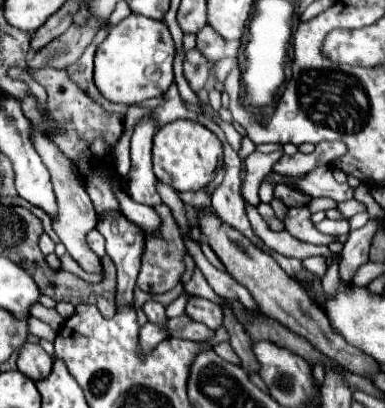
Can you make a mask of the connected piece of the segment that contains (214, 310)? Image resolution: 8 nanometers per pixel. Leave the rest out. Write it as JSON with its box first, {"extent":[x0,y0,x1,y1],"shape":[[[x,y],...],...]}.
{"extent":[185,295,223,331],"shape":[[[189,295],[185,313],[187,313],[193,321],[205,323],[205,325],[207,325],[209,329],[213,329],[213,331],[219,329],[219,327],[221,327],[221,321],[223,321],[223,313],[221,313],[219,303],[207,301],[207,299],[197,297],[197,295]]]}

